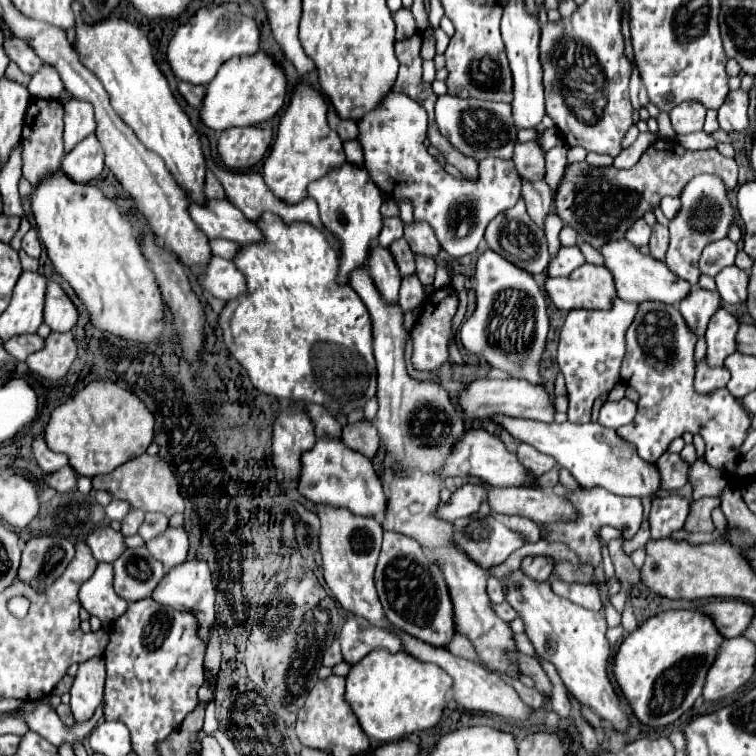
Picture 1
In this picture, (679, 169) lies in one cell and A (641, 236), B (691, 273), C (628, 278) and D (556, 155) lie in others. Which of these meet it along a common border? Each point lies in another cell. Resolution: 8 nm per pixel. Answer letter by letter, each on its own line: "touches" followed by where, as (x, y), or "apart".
A: touches (630, 226)
B: touches (707, 173)
C: touches (611, 240)
D: touches (560, 181)

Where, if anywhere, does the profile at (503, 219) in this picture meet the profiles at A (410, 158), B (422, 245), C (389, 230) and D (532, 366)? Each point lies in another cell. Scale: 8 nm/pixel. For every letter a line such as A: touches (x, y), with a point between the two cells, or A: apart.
A: touches (494, 217)
B: apart
C: apart
D: touches (511, 262)

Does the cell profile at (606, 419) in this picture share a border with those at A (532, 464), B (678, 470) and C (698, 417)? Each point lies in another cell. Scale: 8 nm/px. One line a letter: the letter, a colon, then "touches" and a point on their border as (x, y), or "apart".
A: apart
B: apart
C: touches (632, 420)

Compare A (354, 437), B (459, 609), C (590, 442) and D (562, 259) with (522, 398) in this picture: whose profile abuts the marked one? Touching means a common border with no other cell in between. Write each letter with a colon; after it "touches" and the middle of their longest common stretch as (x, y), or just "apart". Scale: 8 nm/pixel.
A: apart
B: touches (461, 411)
C: touches (521, 417)
D: apart

